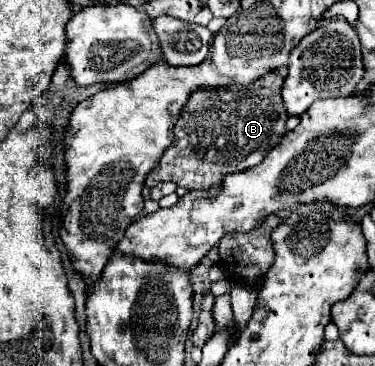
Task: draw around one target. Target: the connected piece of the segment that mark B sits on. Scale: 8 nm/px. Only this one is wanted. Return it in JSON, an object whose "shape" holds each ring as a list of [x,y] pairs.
{"shape":[[[277,71],[257,79],[249,87],[205,87],[191,95],[175,123],[175,139],[161,155],[157,167],[147,175],[145,185],[155,187],[173,181],[189,191],[221,187],[223,177],[259,165],[265,155],[283,139],[287,111],[281,101],[283,77]]]}

